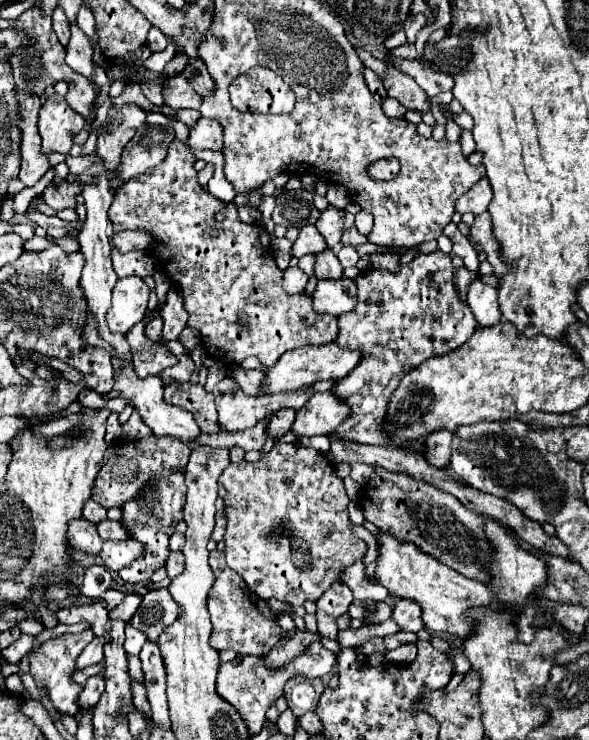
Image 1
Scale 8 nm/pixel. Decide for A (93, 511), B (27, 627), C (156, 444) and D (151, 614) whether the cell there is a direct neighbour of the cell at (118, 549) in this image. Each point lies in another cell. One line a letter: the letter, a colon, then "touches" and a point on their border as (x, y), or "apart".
A: apart
B: apart
C: apart
D: apart

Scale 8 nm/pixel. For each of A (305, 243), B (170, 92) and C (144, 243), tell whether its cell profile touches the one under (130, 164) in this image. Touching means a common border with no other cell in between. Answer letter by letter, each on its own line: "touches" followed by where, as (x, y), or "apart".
A: apart
B: apart
C: apart

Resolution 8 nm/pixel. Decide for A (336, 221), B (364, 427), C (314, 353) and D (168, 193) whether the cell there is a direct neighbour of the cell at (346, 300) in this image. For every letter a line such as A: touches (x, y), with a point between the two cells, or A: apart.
A: apart
B: touches (356, 300)
C: apart
D: touches (320, 313)

